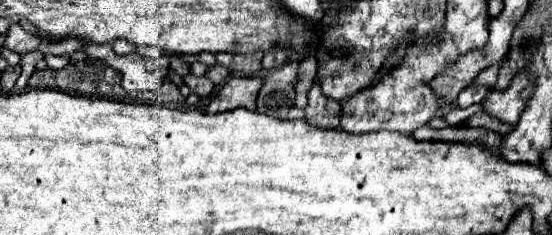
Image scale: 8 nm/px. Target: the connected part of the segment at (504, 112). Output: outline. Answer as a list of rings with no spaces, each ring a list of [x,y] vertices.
[[[524,72],[516,74],[506,92],[490,92],[484,98],[484,110],[506,124],[512,124],[520,120],[520,114],[524,112],[524,104],[530,98],[532,90],[534,84],[530,82],[530,78]]]

